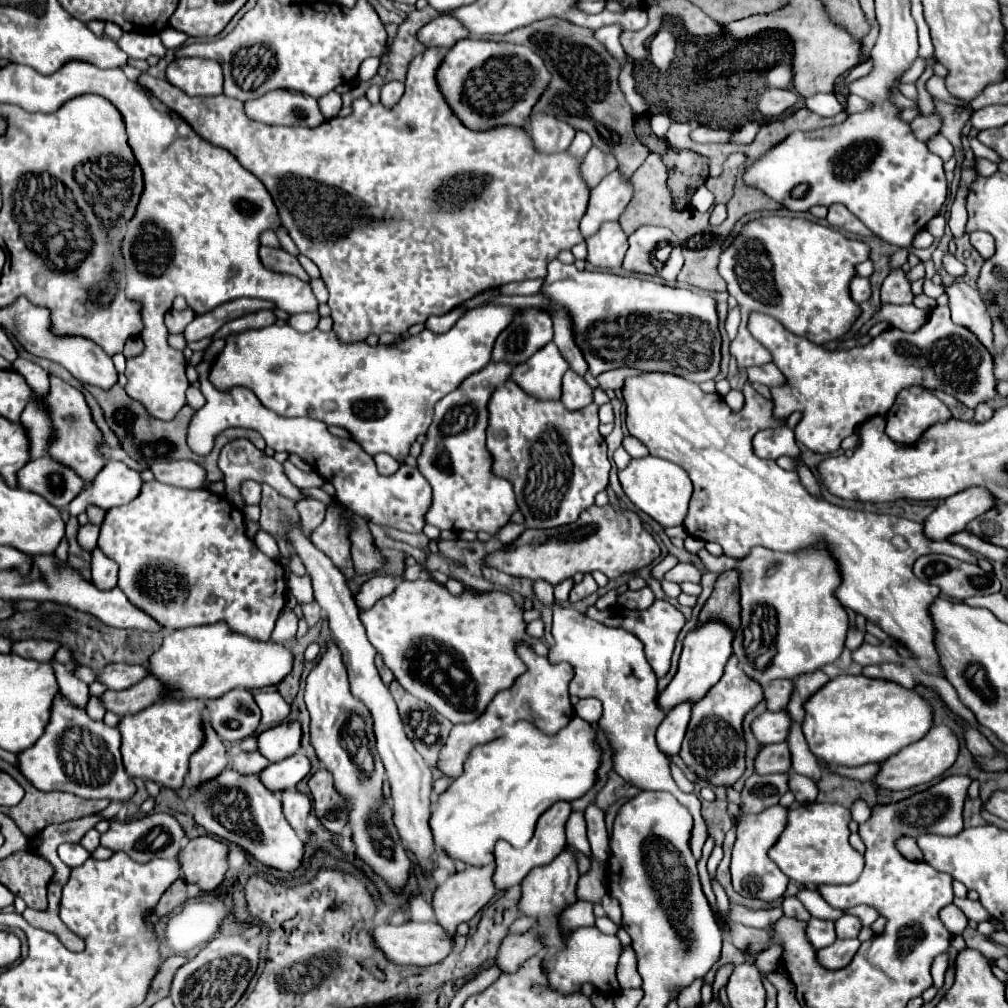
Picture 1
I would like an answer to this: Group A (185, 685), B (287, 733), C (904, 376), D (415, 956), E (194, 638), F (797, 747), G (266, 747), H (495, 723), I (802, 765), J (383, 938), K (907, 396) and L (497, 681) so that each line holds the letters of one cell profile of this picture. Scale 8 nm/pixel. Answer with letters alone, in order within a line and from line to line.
A E
B G
C
D J
F I
H
K
L

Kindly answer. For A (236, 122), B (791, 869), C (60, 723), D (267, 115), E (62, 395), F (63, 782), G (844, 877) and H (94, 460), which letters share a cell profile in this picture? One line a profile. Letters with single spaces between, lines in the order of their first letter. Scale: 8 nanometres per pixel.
A
B G
C F
D
E H

